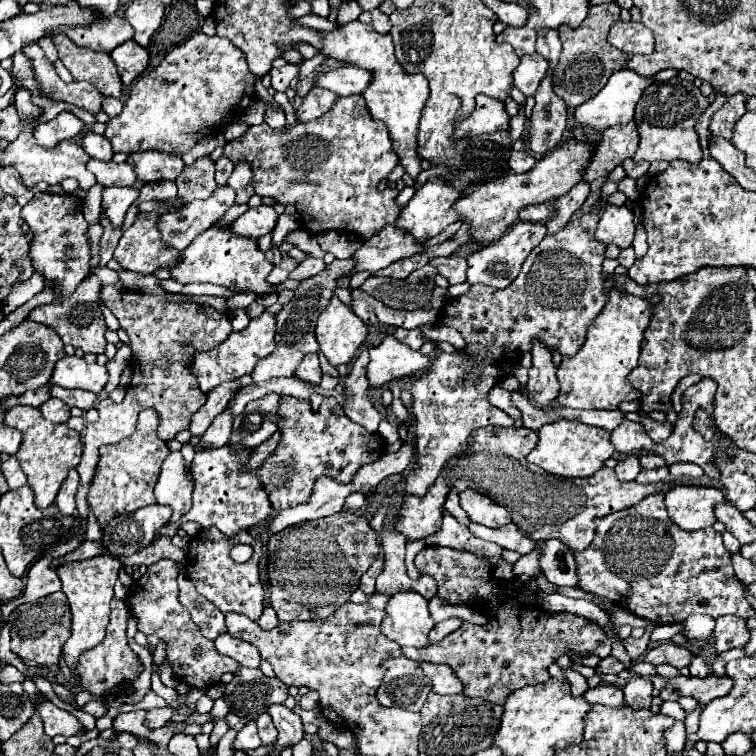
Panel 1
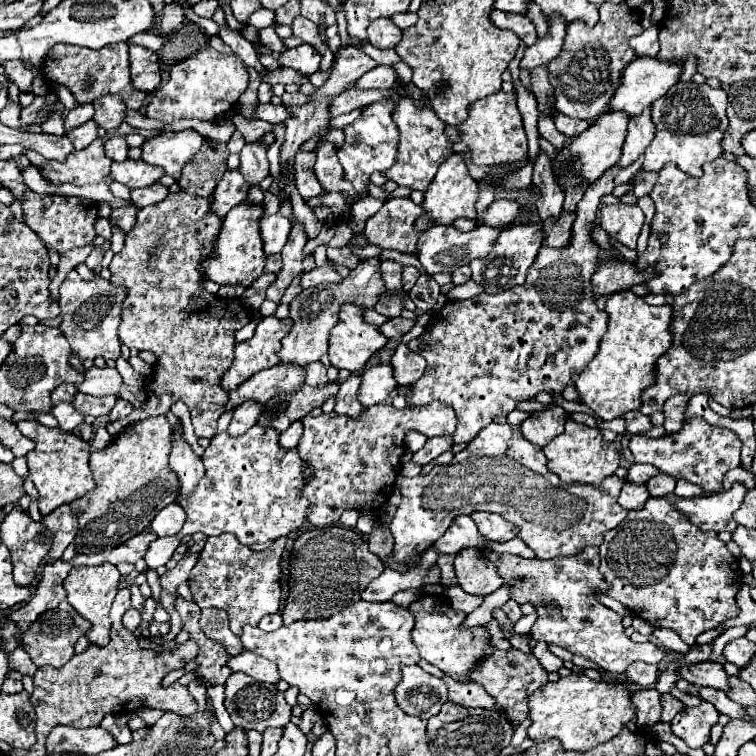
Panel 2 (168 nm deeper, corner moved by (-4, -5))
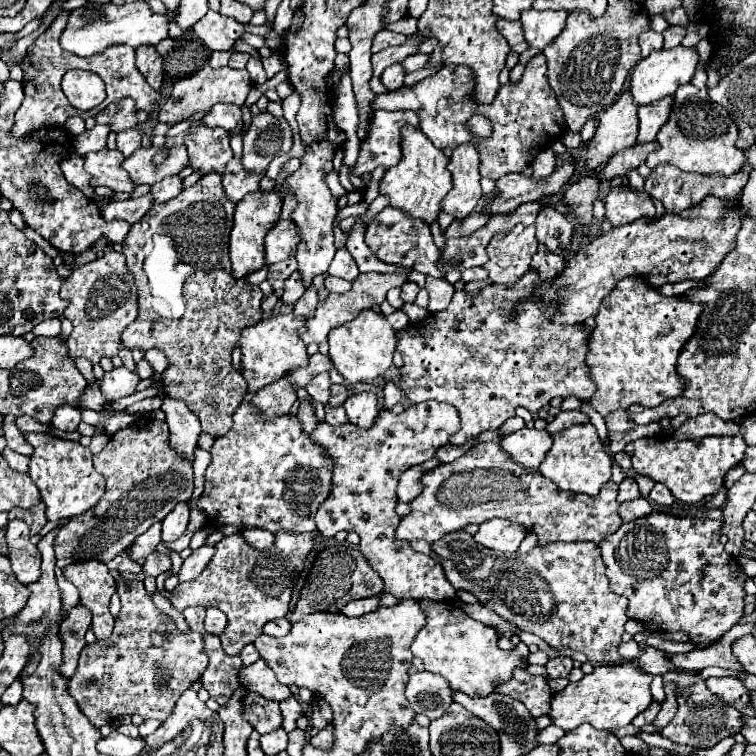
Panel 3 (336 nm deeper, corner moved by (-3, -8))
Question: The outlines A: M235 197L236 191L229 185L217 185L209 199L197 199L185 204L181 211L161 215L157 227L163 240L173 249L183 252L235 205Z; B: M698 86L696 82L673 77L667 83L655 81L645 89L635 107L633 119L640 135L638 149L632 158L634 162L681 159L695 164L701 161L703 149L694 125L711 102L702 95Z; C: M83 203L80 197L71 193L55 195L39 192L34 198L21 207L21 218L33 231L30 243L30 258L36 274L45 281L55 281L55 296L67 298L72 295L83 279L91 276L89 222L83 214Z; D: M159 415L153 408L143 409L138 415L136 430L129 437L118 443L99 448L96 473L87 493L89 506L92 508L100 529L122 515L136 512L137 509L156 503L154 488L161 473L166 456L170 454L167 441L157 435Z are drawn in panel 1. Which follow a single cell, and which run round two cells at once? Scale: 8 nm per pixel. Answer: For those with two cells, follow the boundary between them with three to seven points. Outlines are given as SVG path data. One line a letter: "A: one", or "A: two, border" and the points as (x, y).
A: one
B: one
C: one
D: one

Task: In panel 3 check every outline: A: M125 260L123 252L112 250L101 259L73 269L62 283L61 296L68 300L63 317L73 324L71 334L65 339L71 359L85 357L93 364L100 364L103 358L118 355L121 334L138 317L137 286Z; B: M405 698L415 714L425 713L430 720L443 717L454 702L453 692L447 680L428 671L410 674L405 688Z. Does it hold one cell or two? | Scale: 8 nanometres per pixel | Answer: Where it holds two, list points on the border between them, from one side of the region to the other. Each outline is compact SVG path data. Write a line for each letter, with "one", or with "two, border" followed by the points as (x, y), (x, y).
A: one
B: one

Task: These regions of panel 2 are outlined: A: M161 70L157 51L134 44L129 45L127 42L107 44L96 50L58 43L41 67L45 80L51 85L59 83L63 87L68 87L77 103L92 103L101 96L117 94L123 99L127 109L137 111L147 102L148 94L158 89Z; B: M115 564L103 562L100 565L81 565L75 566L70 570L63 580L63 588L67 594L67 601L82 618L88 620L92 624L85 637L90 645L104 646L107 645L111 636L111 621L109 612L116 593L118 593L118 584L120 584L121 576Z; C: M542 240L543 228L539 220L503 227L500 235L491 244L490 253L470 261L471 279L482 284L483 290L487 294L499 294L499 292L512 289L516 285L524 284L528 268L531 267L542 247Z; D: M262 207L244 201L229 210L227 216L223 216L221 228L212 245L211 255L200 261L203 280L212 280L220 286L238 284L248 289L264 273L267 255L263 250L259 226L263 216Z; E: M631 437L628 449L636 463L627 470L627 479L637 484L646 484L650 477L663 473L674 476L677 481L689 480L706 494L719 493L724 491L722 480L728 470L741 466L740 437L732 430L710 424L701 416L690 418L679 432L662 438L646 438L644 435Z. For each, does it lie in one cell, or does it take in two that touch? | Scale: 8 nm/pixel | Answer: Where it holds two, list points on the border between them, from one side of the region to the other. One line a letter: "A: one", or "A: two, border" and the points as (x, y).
A: two, border (129, 45), (128, 67), (131, 85), (147, 94)
B: one
C: one
D: one
E: two, border (636, 463), (649, 463), (660, 472)

